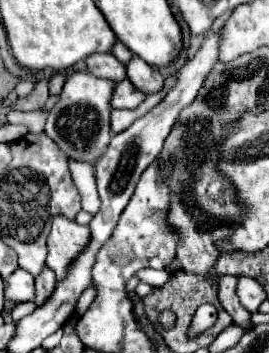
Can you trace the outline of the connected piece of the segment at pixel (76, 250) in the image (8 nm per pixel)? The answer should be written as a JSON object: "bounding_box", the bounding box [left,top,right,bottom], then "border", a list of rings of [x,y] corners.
{"bounding_box":[47,216,89,280],"border":[[[53,216],[51,234],[47,238],[47,266],[57,274],[57,280],[65,278],[71,262],[87,248],[89,240],[89,226],[79,226],[75,220],[67,220],[65,216]]]}

